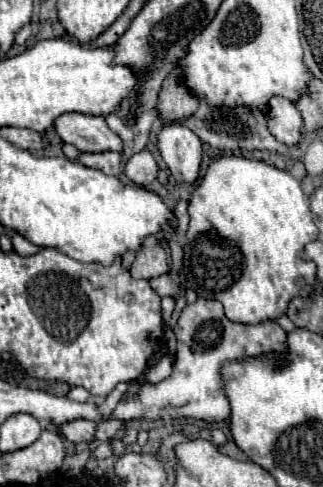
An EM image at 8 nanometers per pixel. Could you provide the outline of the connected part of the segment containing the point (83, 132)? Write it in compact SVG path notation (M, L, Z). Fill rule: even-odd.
M63 113L55 119L55 131L65 143L85 153L121 151L121 139L107 127L103 117L83 113Z

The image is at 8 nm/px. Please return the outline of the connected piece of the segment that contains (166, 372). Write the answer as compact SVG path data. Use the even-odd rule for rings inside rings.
M165 355L159 359L157 365L153 365L147 373L147 379L145 381L151 381L151 383L157 383L157 381L163 381L171 375L171 367L173 367L173 357L171 355Z

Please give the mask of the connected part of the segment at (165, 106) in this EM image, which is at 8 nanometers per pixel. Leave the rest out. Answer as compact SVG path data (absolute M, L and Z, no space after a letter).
M177 69L171 77L167 77L159 91L157 109L165 123L183 123L199 107L199 99L181 85L179 75L181 71Z

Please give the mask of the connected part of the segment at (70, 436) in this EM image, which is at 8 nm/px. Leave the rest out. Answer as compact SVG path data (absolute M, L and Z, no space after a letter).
M77 419L77 421L69 421L69 423L61 425L59 431L63 433L63 437L67 441L73 441L73 443L91 443L95 433L97 433L97 423L85 421L85 419Z

